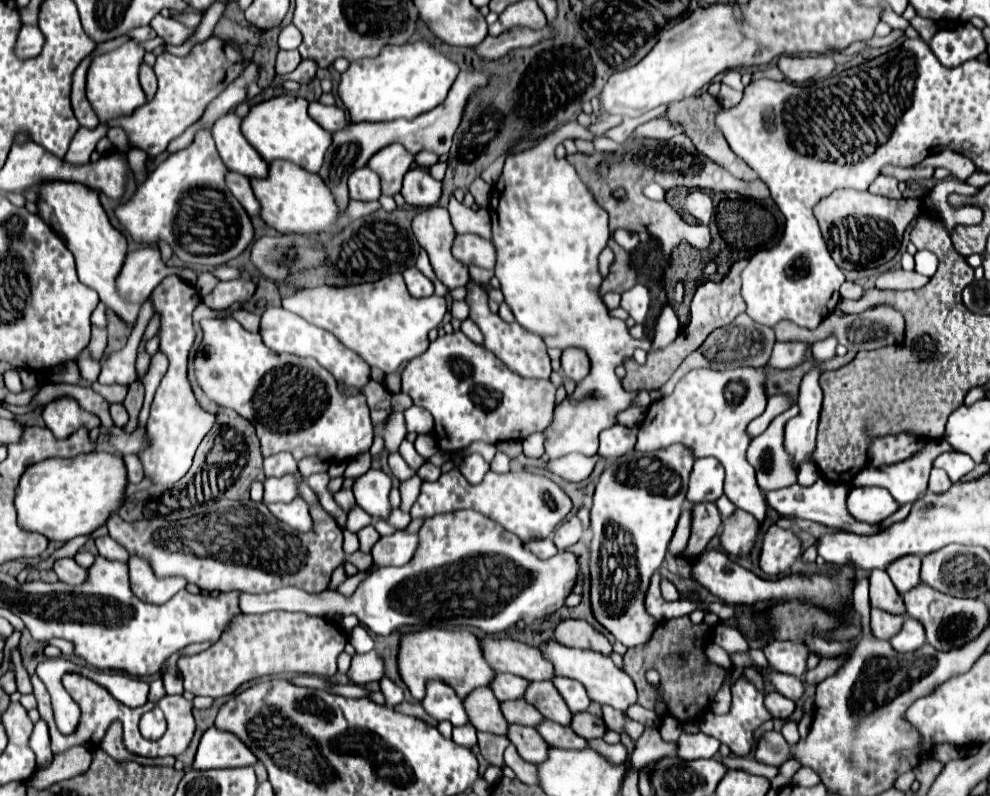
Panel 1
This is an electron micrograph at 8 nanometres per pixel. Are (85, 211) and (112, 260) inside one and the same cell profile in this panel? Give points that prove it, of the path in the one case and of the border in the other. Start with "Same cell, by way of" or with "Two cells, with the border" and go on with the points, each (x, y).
Same cell, by way of (106, 258)

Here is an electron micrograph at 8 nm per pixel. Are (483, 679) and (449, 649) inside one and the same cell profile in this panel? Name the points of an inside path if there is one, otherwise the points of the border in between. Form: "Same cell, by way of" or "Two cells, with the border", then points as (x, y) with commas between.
Same cell, by way of (471, 668)

